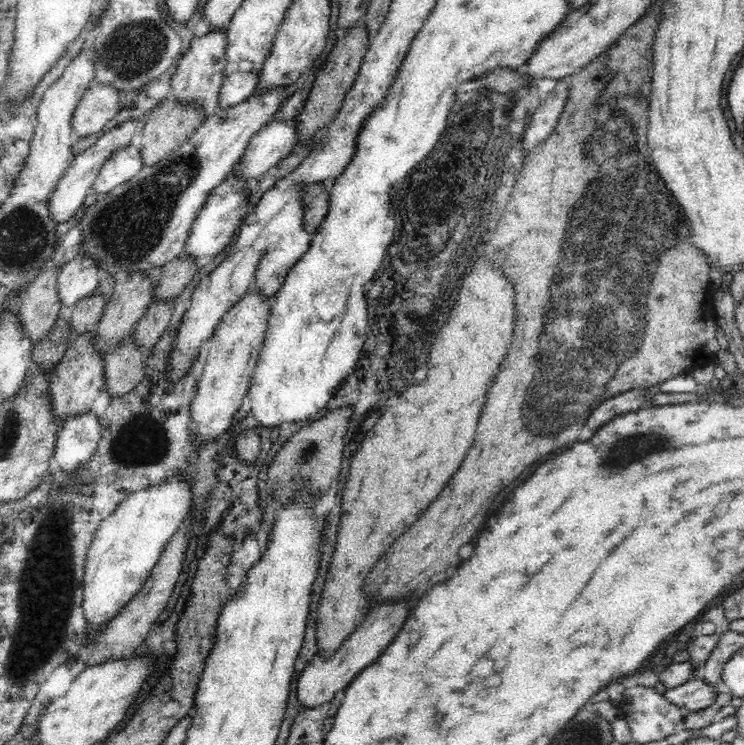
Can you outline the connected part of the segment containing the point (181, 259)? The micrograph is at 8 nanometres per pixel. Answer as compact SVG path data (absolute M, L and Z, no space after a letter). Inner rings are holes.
M185 253L166 262L159 269L151 270L150 277L155 283L152 300L175 299L197 272L196 258L191 258Z

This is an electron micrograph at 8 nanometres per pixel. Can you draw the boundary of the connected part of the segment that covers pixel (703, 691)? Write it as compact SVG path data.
M701 677L695 680L688 680L673 689L666 689L663 695L678 708L689 712L696 712L703 708L709 707L716 699L720 692L725 691L711 684L706 684Z

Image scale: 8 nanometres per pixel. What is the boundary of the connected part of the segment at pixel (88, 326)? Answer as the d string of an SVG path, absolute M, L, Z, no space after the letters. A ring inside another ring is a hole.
M97 292L78 300L72 307L69 320L72 332L81 335L88 330L95 331L106 303L104 297L97 295Z

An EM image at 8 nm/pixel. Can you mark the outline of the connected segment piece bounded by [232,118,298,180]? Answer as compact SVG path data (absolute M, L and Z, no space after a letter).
M271 121L250 140L244 154L233 166L233 174L243 180L259 180L262 174L286 158L297 144L298 122Z

